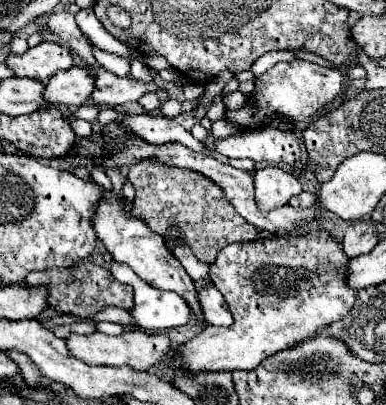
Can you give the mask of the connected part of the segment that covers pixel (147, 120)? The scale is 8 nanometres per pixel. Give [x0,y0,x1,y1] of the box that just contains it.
[116,115,204,153]

